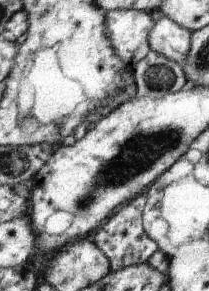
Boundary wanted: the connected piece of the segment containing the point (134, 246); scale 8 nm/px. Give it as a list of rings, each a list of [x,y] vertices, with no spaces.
[[[146,191],[113,213],[107,223],[97,229],[94,242],[111,259],[111,273],[120,272],[132,265],[148,263],[149,259],[155,255],[155,252],[160,250],[160,246],[157,245],[156,241],[153,241],[152,237],[149,237],[144,227],[144,211],[147,204],[148,193]]]

